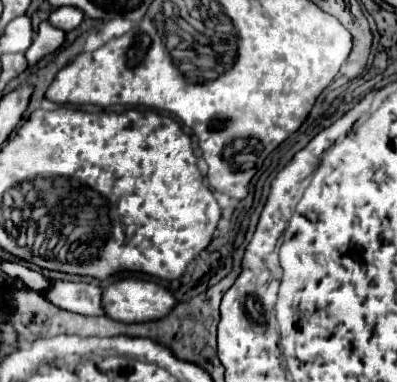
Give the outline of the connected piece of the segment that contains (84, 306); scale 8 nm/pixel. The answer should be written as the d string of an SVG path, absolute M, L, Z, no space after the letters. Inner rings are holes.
M51 280L51 292L45 296L59 308L85 314L85 316L101 316L101 288L85 282L67 282L67 280Z

